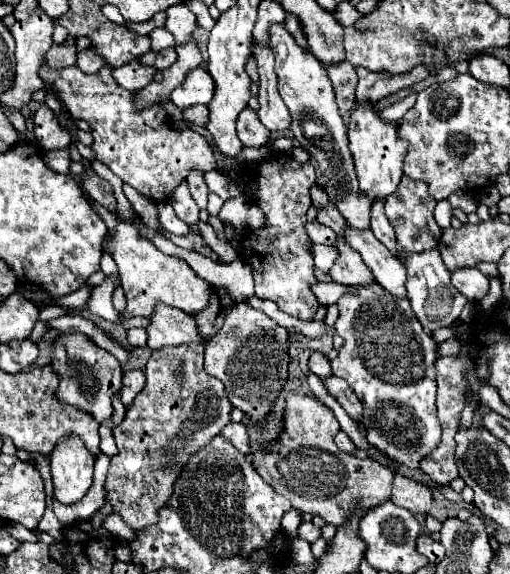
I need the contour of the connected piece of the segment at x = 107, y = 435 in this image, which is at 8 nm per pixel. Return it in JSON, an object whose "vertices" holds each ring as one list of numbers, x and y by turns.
{"vertices":[[101,426,99,434,101,434,101,452,105,452,107,456,115,456,117,446,115,446,115,440,113,440,113,430,109,426]]}

